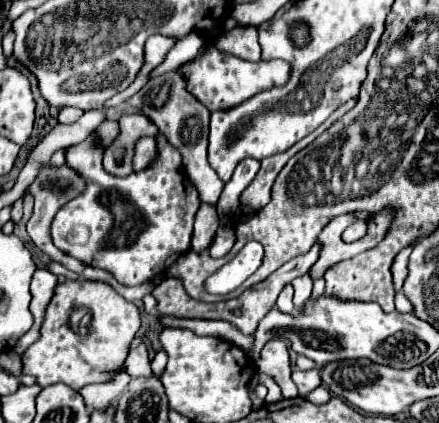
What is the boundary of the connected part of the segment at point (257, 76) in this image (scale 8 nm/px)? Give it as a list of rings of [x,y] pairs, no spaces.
[[[211,45],[205,55],[199,55],[188,61],[179,70],[187,81],[189,91],[213,113],[213,111],[229,111],[261,91],[269,91],[273,87],[283,87],[289,81],[291,67],[289,67],[289,63],[279,59],[270,60],[270,67],[266,62],[260,64],[259,62],[243,61],[239,57],[219,53]]]

